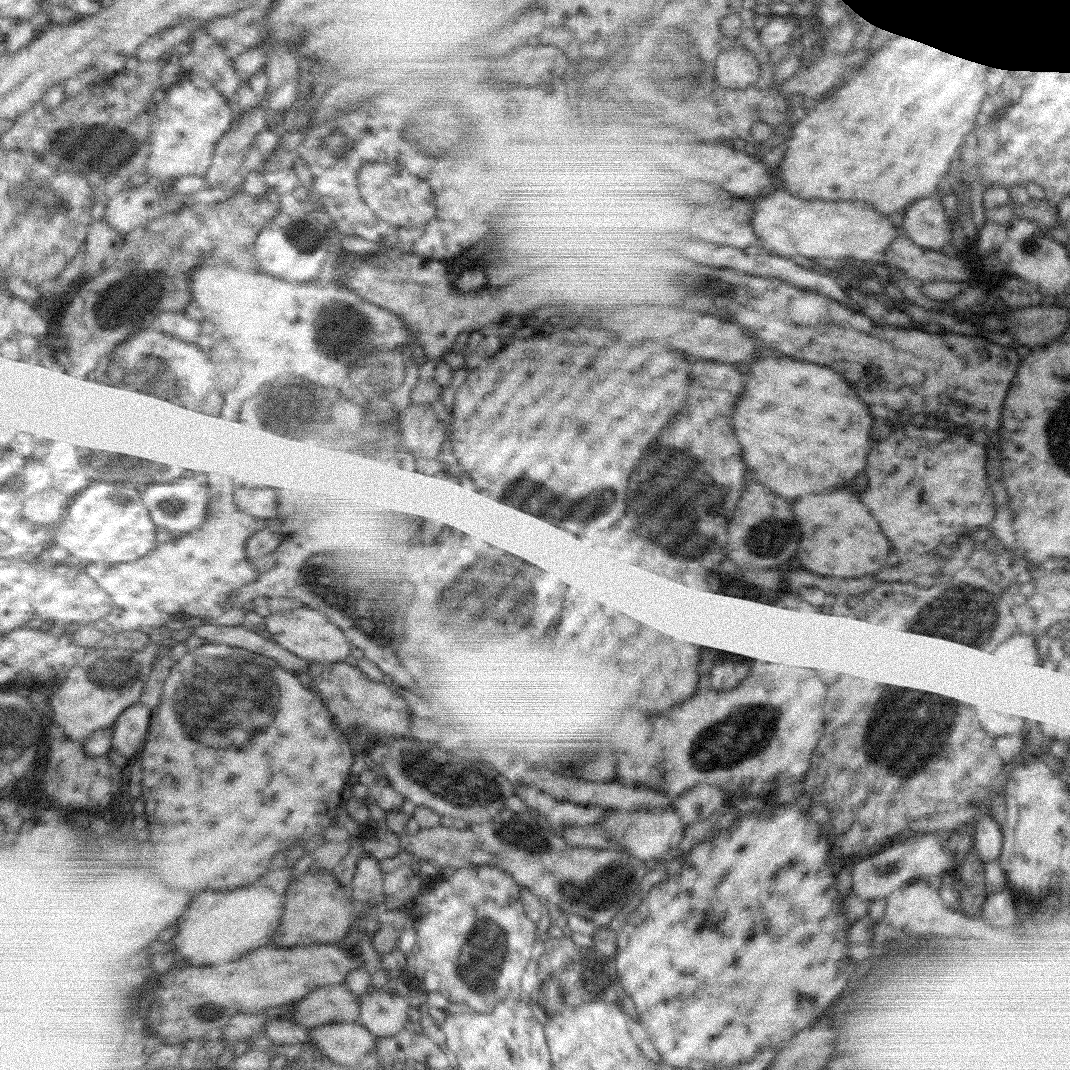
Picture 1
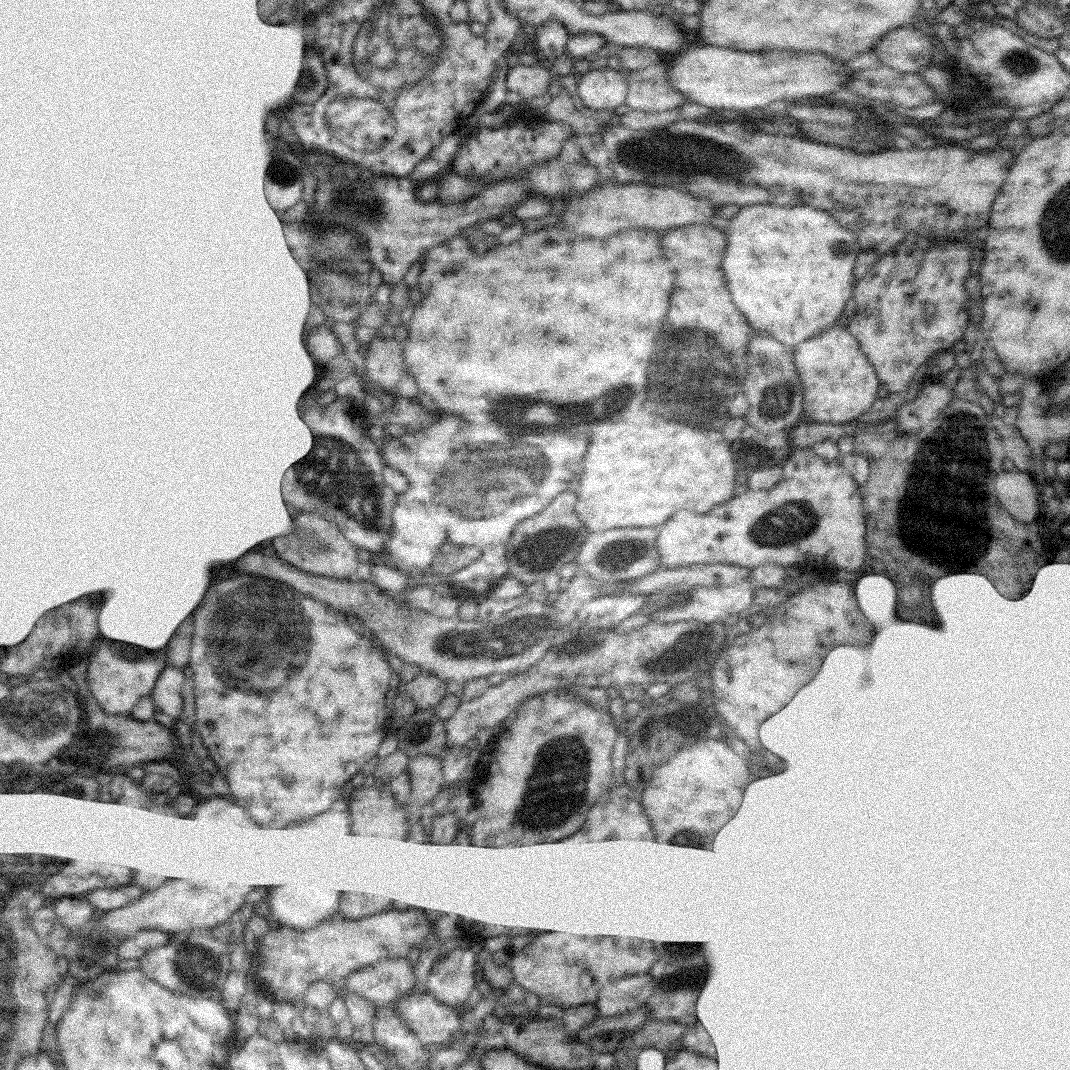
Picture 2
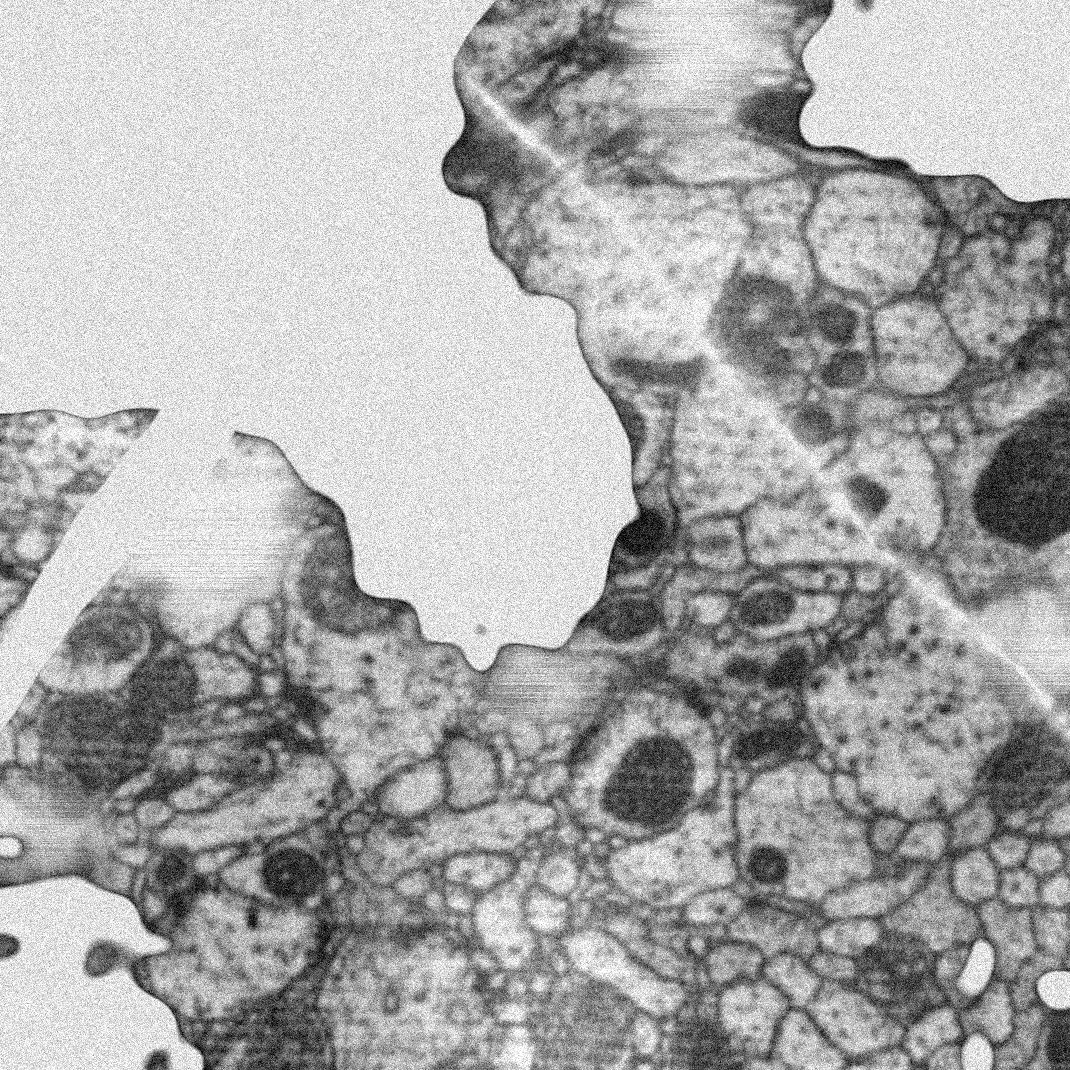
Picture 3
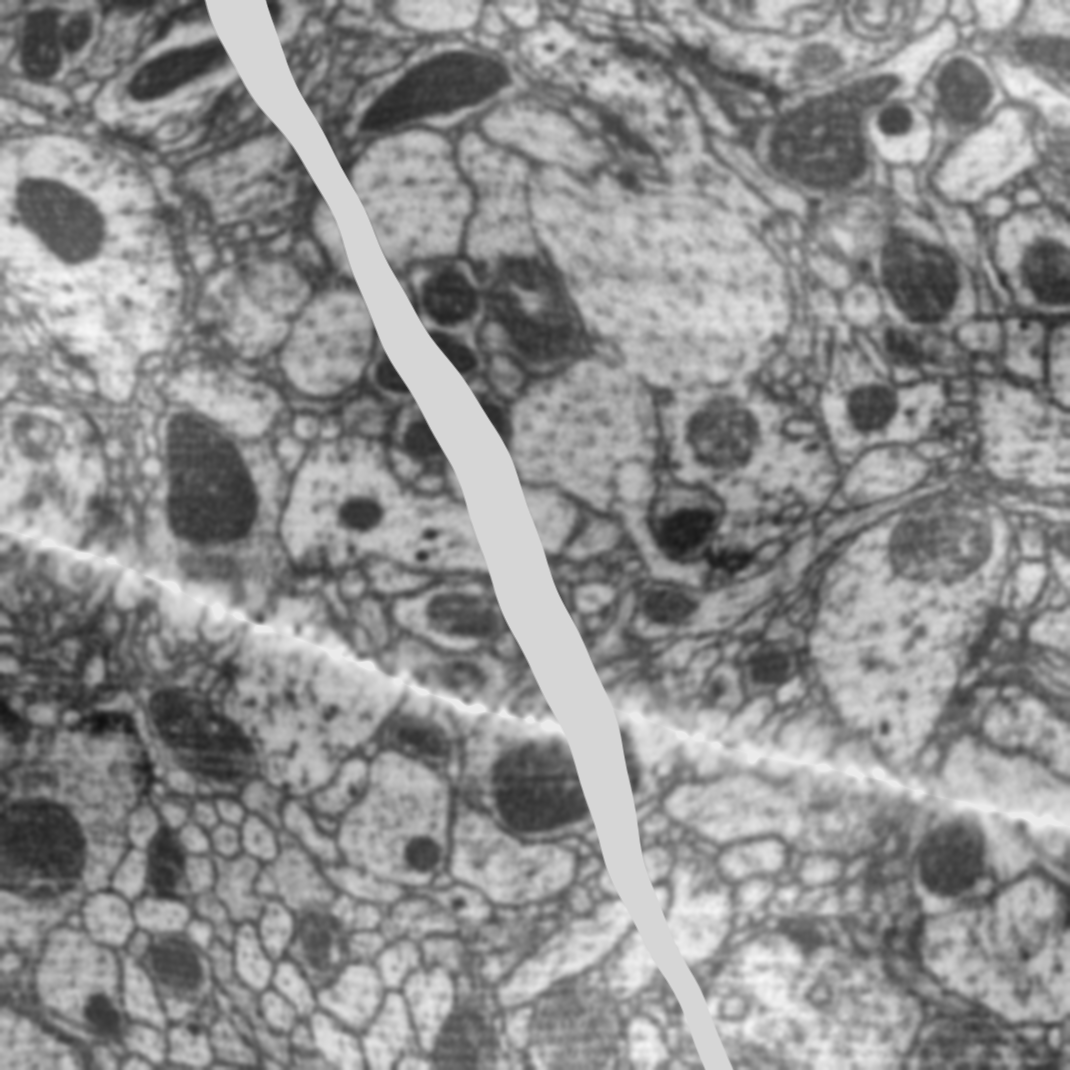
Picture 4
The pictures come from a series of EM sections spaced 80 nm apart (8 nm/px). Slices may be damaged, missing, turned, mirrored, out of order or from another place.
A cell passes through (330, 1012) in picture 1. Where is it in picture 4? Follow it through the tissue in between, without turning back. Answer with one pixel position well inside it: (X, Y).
(740, 860)

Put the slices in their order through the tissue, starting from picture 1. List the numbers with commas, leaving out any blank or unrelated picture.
1, 2, 3, 4

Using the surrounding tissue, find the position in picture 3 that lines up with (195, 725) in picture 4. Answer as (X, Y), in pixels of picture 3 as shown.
(1042, 756)

